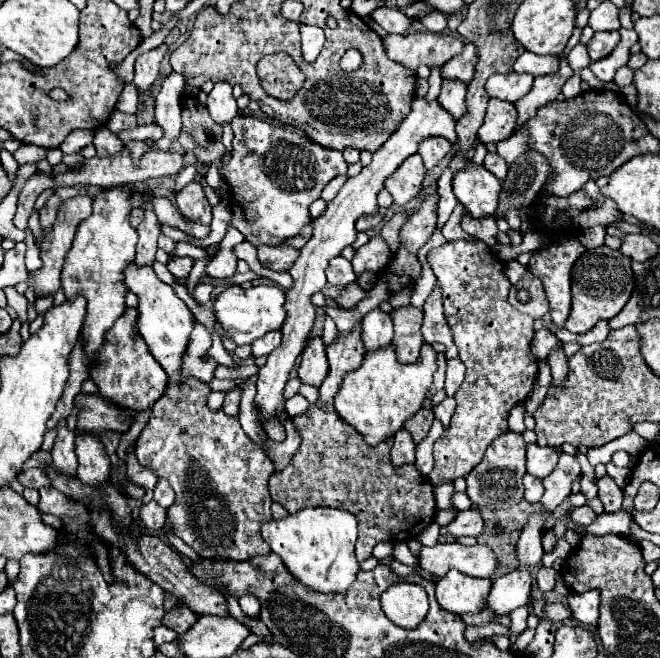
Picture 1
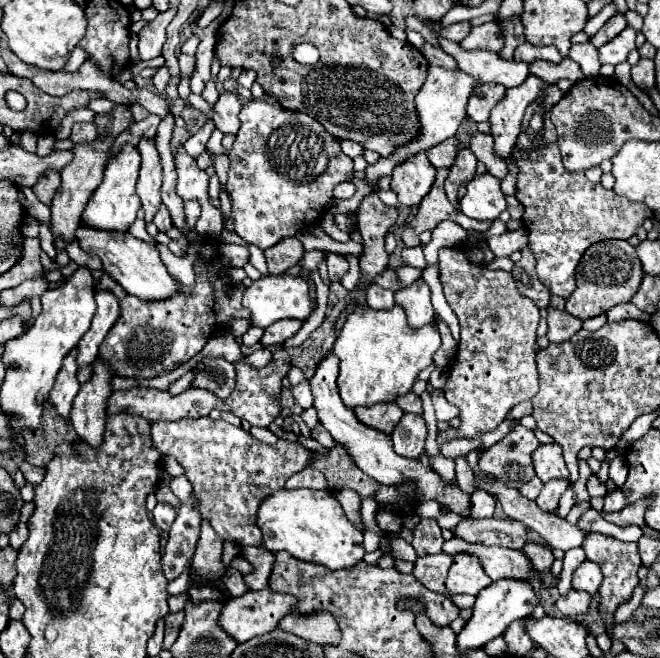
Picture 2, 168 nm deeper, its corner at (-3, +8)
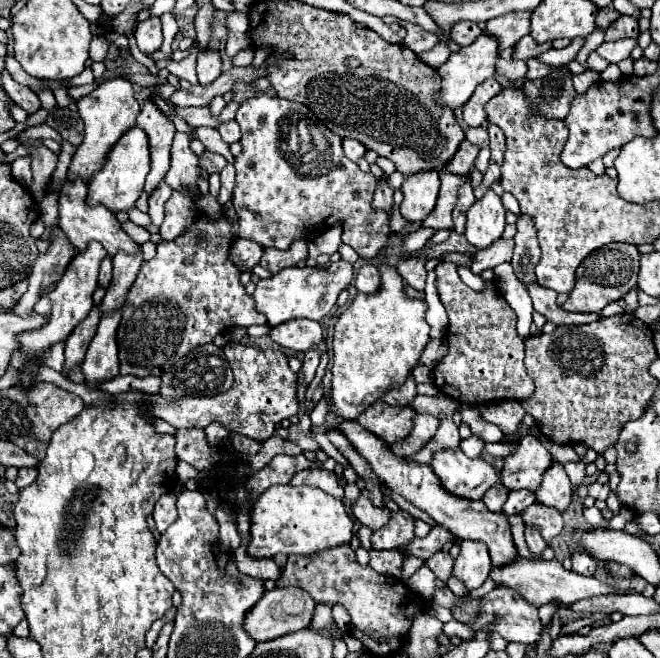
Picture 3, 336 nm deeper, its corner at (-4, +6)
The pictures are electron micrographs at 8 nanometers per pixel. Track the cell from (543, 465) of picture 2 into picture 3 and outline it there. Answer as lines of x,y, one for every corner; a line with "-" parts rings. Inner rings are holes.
555,460
553,466
545,472
541,490
537,490
537,502
547,504
559,512
567,510
571,504
571,480
565,474
565,468

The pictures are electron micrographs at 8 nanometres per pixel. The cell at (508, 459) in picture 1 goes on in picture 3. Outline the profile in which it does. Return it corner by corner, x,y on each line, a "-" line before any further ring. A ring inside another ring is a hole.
525,436
519,440
519,448
513,456
505,458
501,480
509,490
531,490
537,492
541,486
543,474
551,468
553,456
541,446
541,442
533,436

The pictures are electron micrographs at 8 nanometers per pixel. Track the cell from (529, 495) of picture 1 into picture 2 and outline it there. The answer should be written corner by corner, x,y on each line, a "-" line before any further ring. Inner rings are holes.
534,476
530,482
526,482
522,488
520,488
520,494
522,496
526,496
526,498
530,498
530,500
536,500
536,496
540,494
540,490
542,490
542,480
538,478
538,476

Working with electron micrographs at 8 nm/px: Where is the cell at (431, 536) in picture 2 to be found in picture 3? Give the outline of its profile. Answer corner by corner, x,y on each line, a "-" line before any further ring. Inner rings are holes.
439,550
439,552
435,552
429,560
427,560
427,566
431,568
431,572
445,584
445,578
451,574
451,568
453,568
453,558
451,558
451,554
449,552
445,552
445,550

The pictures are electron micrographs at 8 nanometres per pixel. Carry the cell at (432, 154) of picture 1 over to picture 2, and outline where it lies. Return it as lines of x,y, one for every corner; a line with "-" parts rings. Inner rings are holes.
448,138
448,140
428,148
426,156
434,168
450,168
454,164
454,158
456,158
456,146
458,146
458,140

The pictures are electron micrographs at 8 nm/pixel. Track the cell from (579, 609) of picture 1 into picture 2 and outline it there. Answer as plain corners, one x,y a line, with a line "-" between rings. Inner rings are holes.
586,560
582,566
576,568
576,572
572,576
572,588
588,592
590,596
596,596
602,580
604,580
602,570
596,564
592,564
592,562

